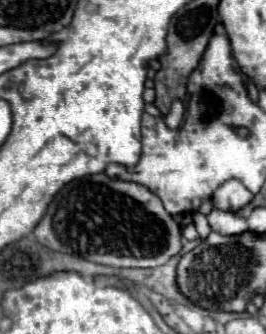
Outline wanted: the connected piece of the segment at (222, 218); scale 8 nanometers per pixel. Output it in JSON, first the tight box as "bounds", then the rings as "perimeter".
{"bounds":[208,210,248,234],"perimeter":[[[212,210],[208,214],[208,222],[210,228],[220,232],[220,234],[240,234],[248,230],[248,224],[242,216],[234,214],[234,212],[222,212],[222,210]]]}

